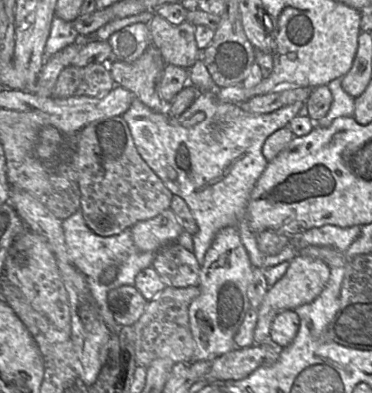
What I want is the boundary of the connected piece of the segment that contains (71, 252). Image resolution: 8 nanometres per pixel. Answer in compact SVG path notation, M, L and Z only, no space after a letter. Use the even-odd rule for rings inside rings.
M81 209L63 220L62 227L70 262L86 277L91 294L98 305L99 313L105 324L112 333L118 333L121 326L117 324L109 309L108 293L122 285L135 285L137 274L147 267L153 266L155 253L139 250L134 244L130 229L110 237L102 237L95 234L86 225ZM109 266L116 266L118 274L113 282L103 284L100 281L100 277Z

